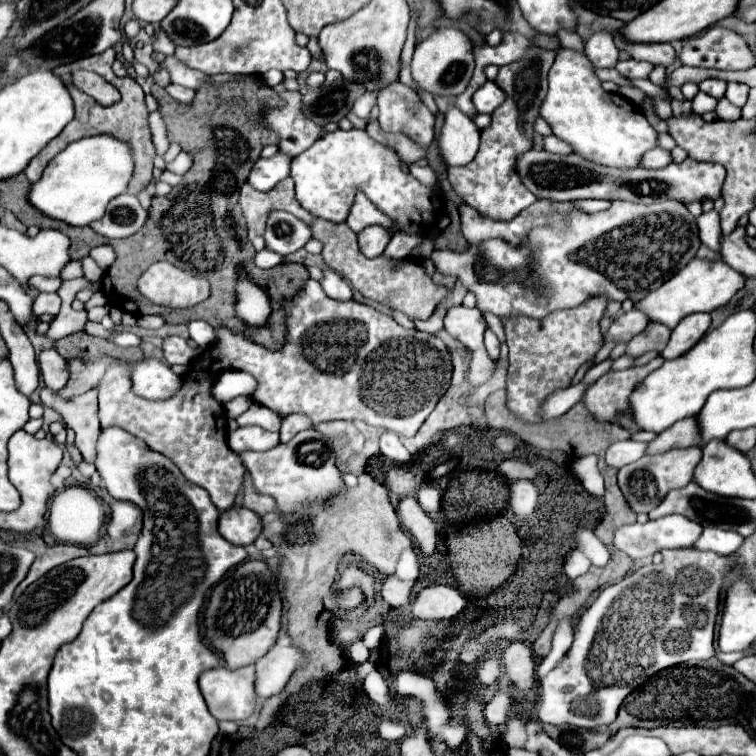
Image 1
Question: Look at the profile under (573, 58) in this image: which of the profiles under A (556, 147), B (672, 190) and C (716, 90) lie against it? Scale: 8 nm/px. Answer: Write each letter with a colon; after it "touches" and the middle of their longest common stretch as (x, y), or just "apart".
A: touches (565, 141)
B: touches (603, 164)
C: apart

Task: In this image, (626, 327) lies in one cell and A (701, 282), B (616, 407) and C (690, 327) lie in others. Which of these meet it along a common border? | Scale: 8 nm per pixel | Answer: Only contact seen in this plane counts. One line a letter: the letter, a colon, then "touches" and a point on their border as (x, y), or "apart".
A: touches (644, 312)
B: apart
C: apart

